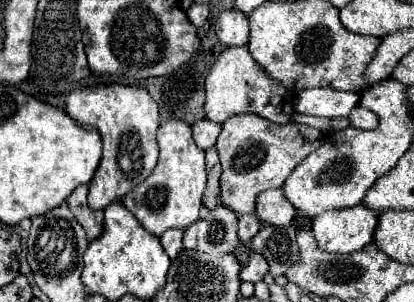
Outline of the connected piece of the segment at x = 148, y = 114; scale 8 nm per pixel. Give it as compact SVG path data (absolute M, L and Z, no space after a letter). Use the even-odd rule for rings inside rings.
M98 84L90 88L80 88L66 96L64 110L78 124L98 128L104 142L100 166L90 182L90 208L104 210L108 204L122 200L128 190L144 182L144 178L148 178L148 174L154 170L158 162L158 144L154 134L160 124L160 116L156 102L144 86Z

